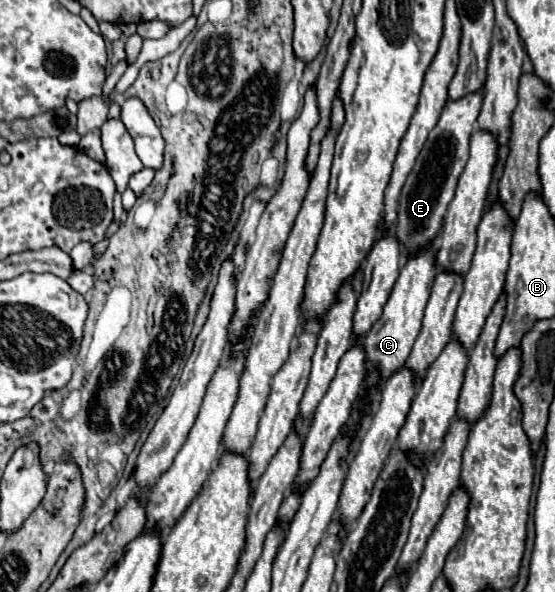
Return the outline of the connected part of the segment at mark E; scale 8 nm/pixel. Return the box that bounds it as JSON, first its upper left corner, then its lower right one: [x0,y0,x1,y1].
[396,88,484,252]

